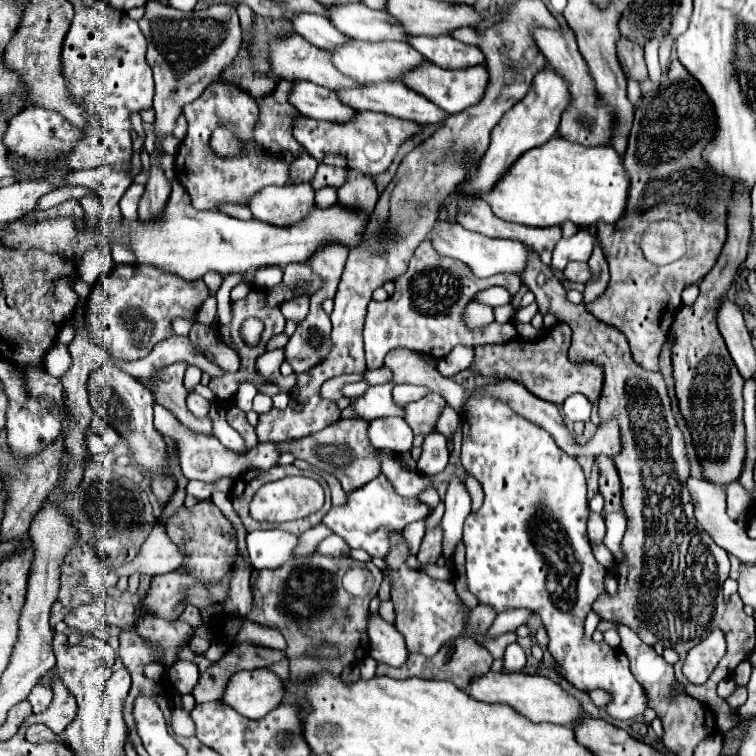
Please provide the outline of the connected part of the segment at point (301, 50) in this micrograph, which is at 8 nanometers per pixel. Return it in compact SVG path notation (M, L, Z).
M292 34L292 36L282 38L282 40L272 40L272 44L270 44L270 58L272 58L272 72L276 76L286 76L290 80L314 82L318 86L326 86L326 88L336 90L336 92L360 86L356 80L340 74L340 70L336 70L336 66L332 66L330 54L326 50L320 50L320 48L312 46L308 40L304 40L298 34Z

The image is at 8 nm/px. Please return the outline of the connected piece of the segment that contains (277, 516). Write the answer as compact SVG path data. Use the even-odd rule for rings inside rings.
M288 476L270 484L264 484L250 502L250 516L258 522L286 522L300 520L318 512L324 504L324 490L314 478L306 476Z

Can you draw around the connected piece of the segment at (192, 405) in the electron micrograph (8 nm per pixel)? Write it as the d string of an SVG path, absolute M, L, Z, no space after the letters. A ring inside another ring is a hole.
M192 392L192 394L188 394L188 408L196 418L204 418L210 410L210 402L206 398L202 398L200 394Z

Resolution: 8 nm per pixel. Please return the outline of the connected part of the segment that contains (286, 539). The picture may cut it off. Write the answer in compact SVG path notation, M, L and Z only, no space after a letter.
M256 530L246 536L246 542L254 568L274 570L292 560L298 538L284 530Z

